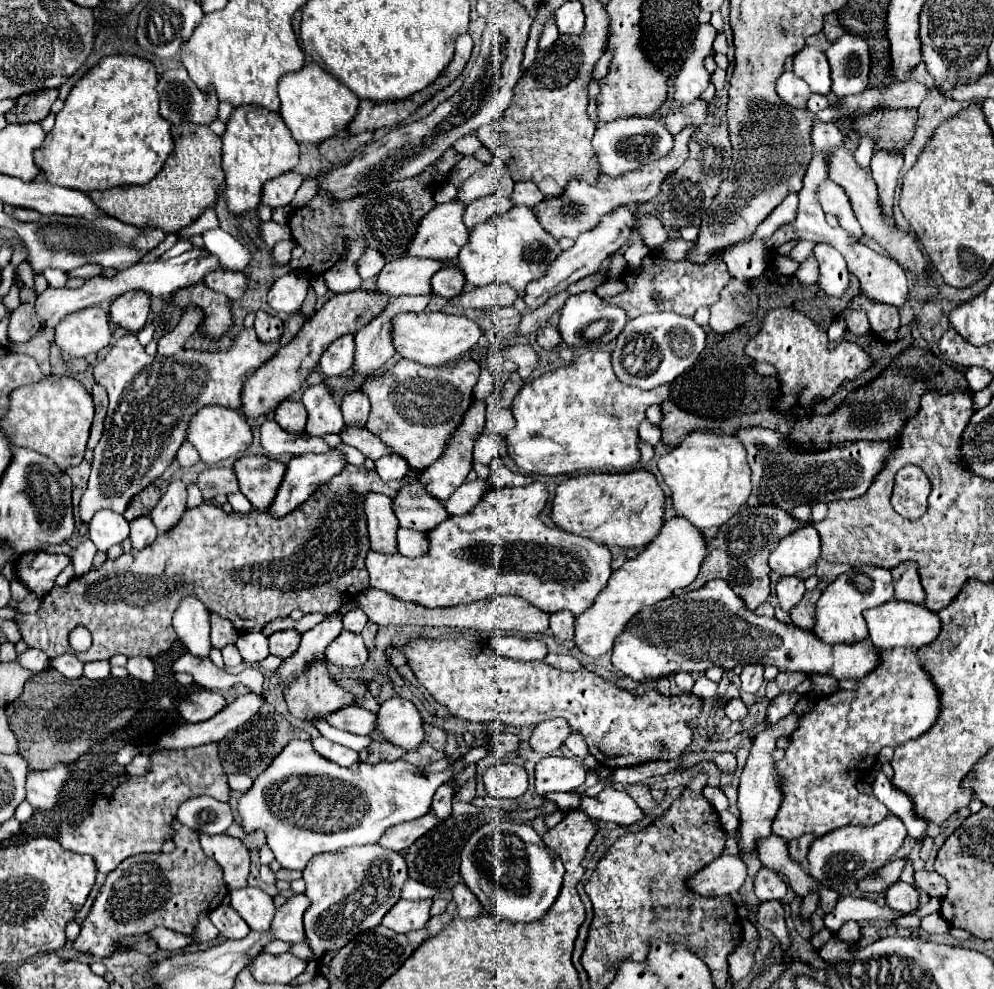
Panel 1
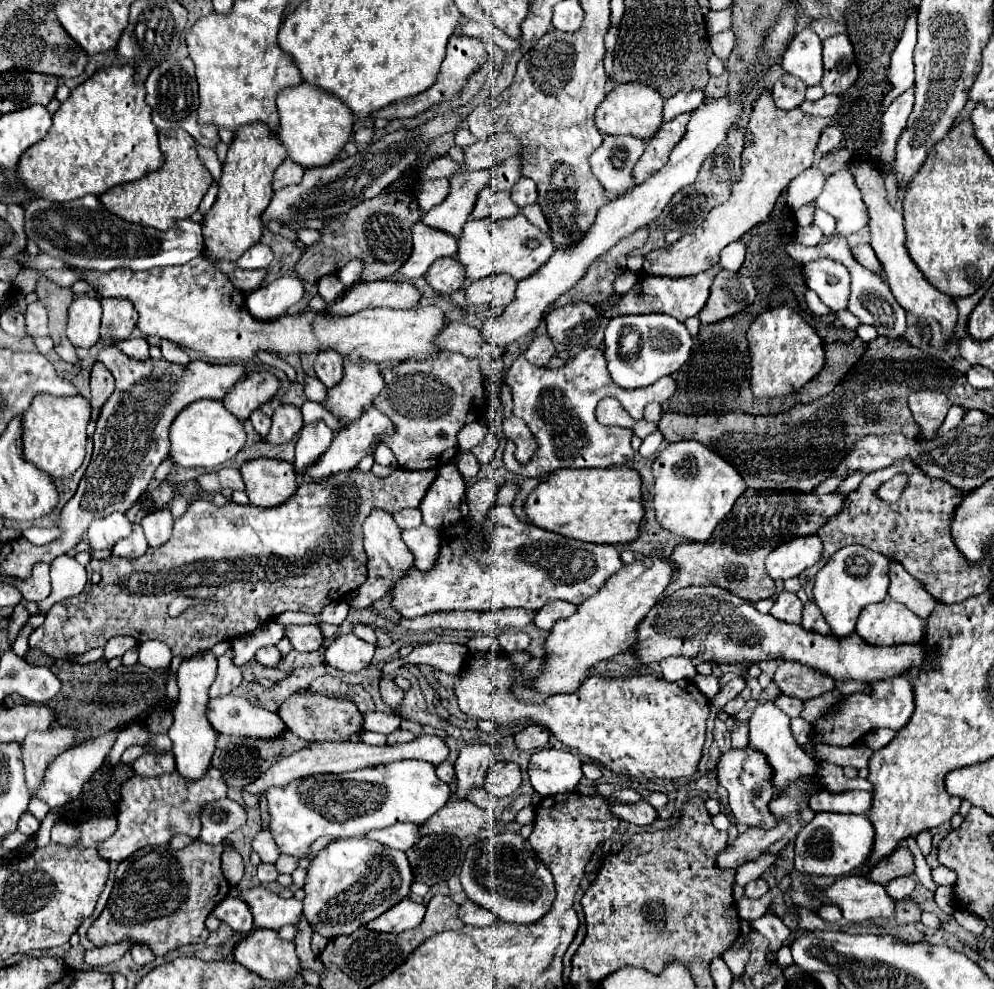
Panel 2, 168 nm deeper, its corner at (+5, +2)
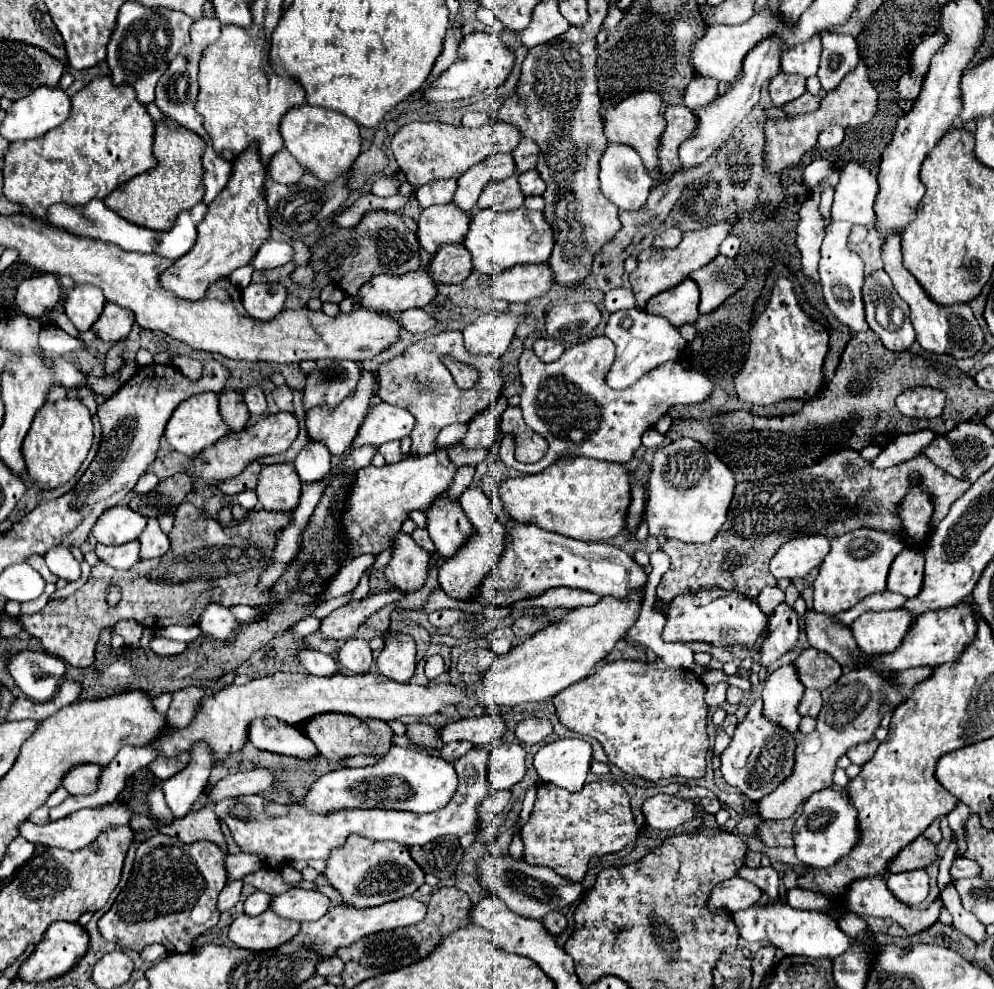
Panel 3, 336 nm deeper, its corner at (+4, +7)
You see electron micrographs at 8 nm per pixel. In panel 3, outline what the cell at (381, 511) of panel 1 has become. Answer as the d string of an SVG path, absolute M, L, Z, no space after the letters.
M398 532L392 538L390 548L392 548L392 558L384 568L384 576L390 582L390 586L408 592L422 588L428 576L430 554L404 532Z

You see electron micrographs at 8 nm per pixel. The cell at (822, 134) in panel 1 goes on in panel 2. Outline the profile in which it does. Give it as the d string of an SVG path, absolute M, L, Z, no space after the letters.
M837 125L827 127L827 129L823 131L823 135L821 135L821 139L819 139L817 153L819 153L819 155L827 155L829 151L833 151L833 149L839 145L841 139L843 139L843 129L841 129L841 127L837 127Z

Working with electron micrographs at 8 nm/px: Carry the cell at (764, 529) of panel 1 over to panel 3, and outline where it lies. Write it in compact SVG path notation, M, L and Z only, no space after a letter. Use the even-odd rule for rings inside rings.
M842 451L822 458L814 466L736 484L728 518L712 542L686 544L668 538L662 544L662 552L670 556L670 568L664 572L662 582L656 588L658 596L664 602L670 602L676 594L718 586L740 592L746 598L756 598L764 586L776 586L776 578L770 574L768 562L778 548L792 538L812 534L834 538L860 526L898 532L900 520L896 518L896 506L908 492L908 478L912 474L918 474L920 486L932 494L932 528L936 528L936 522L948 514L950 504L970 486L970 482L960 482L950 474L944 474L944 470L932 466L924 456L916 456L886 470L876 470L868 460L862 460L858 452ZM848 466L854 466L856 470L848 472Z

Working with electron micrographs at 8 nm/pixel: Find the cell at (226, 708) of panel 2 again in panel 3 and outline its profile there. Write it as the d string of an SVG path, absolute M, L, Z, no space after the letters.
M272 716L252 720L248 728L248 742L258 750L268 750L300 760L312 760L318 756L316 746L302 730L292 728L290 724Z

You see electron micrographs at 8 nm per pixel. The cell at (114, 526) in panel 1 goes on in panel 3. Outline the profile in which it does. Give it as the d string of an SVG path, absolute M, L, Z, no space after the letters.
M114 506L100 514L92 528L92 536L106 546L124 544L136 540L146 526L146 518L130 510L128 506Z

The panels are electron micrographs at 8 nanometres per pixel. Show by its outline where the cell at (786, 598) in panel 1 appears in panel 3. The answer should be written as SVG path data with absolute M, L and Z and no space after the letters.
M786 602L778 604L770 616L768 636L762 640L762 666L770 666L776 658L794 648L800 634L798 614Z

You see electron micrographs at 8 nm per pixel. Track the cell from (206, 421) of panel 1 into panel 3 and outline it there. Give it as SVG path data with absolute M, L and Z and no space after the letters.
M204 392L204 394L196 394L188 400L184 400L172 414L172 418L168 420L164 438L168 440L168 444L188 456L188 458L196 458L198 454L202 454L206 448L214 446L218 440L222 440L224 436L228 436L232 430L230 426L222 420L220 416L220 406L218 406L218 396L212 392Z

